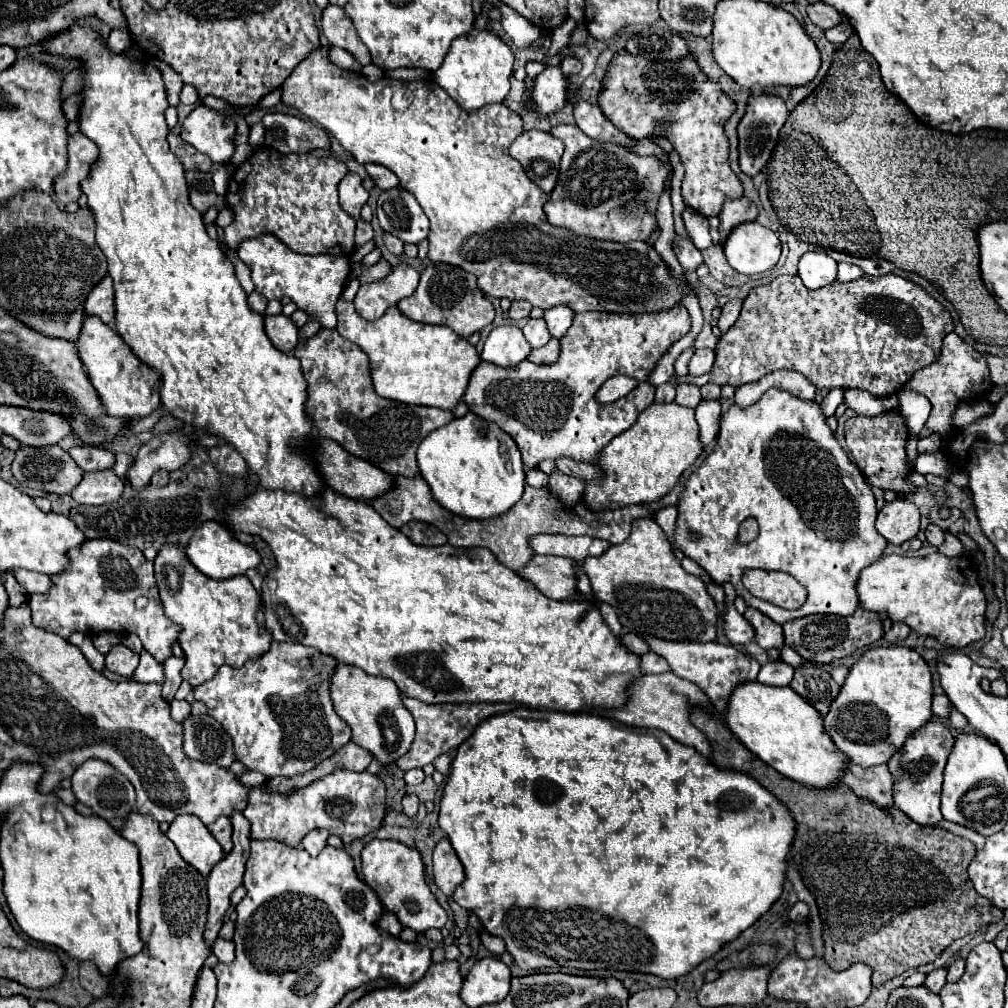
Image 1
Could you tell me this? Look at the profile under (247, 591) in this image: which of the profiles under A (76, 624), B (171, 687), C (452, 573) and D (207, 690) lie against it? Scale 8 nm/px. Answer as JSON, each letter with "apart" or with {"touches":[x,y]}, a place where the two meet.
{"A":{"touches":[162,604]},"B":{"touches":[180,671]},"C":{"touches":[268,629]},"D":{"touches":[234,667]}}

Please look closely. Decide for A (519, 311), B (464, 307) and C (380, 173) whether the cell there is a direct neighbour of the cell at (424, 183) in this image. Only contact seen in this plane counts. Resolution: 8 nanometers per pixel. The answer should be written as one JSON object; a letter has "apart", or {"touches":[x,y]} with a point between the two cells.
{"A":{"touches":[523,300]},"B":{"touches":[464,271]},"C":{"touches":[388,169]}}

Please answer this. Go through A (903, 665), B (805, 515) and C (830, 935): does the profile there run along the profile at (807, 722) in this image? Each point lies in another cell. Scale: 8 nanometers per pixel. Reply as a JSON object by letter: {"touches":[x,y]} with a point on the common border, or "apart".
{"A":{"touches":[833,741]},"B":"apart","C":{"touches":[770,765]}}

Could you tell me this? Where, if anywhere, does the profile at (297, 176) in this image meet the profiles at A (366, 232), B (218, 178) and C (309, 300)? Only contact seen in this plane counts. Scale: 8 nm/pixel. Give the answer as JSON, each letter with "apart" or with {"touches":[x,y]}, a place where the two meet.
{"A":{"touches":[355,234]},"B":{"touches":[226,188]},"C":{"touches":[289,247]}}

